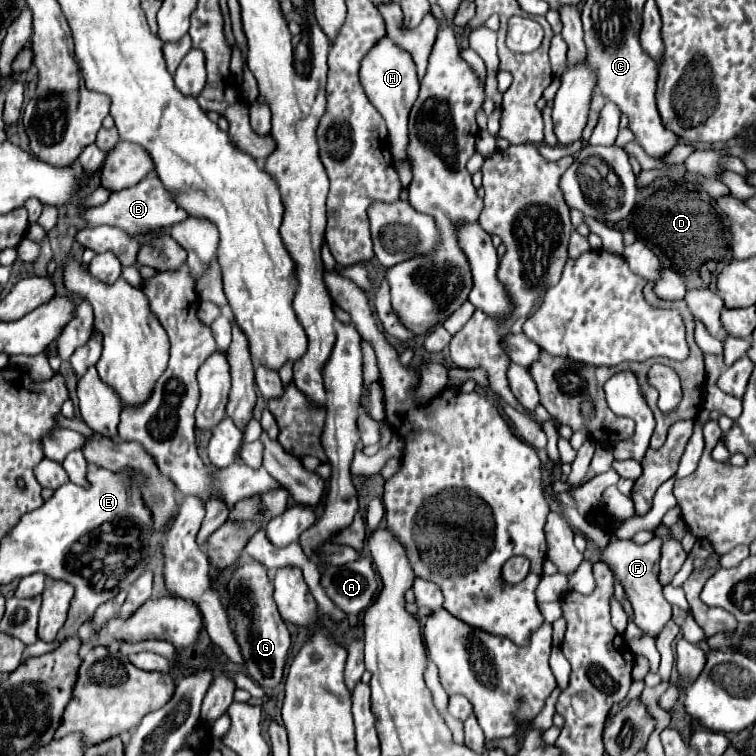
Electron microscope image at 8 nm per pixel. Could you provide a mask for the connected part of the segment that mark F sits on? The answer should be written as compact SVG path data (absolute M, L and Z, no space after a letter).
M654 537L652 541L638 545L634 541L620 541L620 539L610 539L604 549L600 549L600 561L604 561L614 577L622 583L626 597L634 609L634 623L646 631L648 635L656 637L666 621L672 615L670 603L662 595L662 585L660 585L660 571L658 571L658 561L660 561L660 551L662 551L662 539Z

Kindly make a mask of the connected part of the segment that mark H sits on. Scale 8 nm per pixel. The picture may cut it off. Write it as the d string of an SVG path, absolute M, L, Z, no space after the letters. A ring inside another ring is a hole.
M382 37L362 59L360 67L360 83L364 87L366 97L370 103L378 109L378 113L384 117L388 127L388 139L390 149L396 159L406 159L406 143L408 143L408 115L416 101L418 91L418 79L416 79L416 67L412 57L402 51L390 37Z

